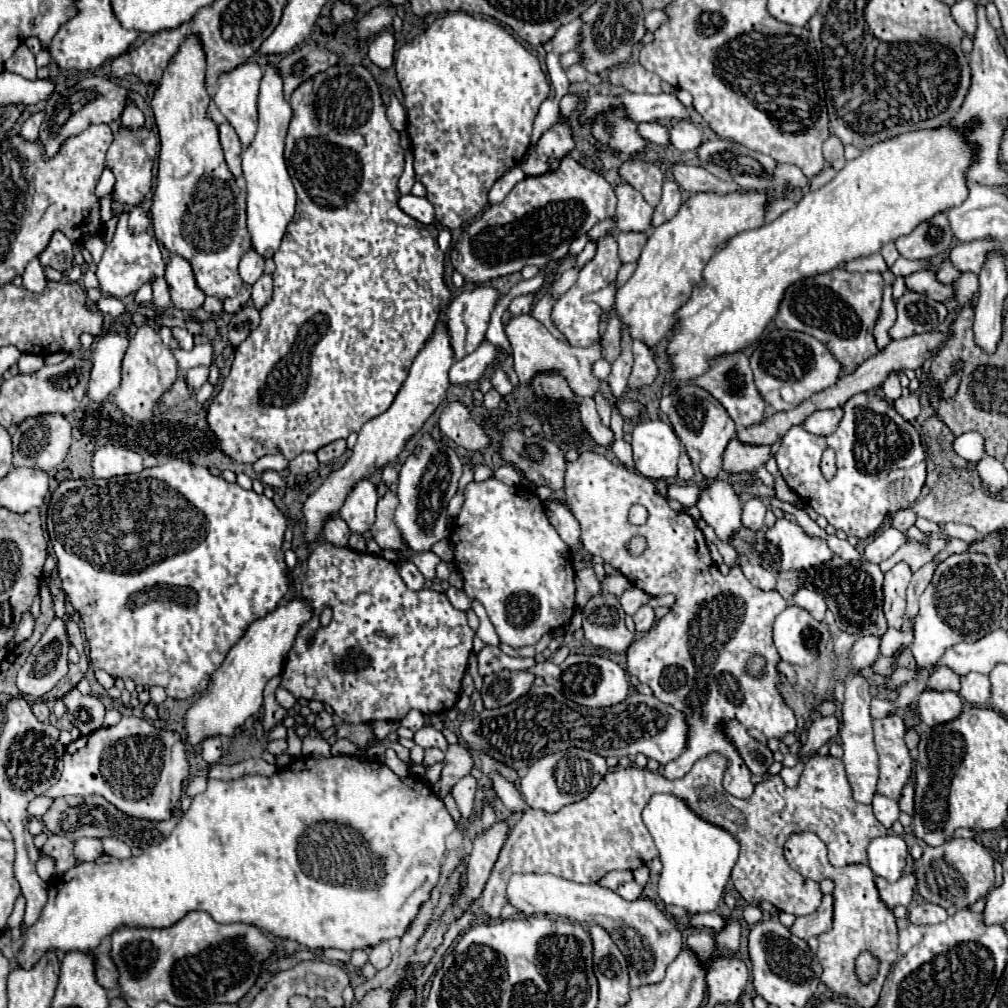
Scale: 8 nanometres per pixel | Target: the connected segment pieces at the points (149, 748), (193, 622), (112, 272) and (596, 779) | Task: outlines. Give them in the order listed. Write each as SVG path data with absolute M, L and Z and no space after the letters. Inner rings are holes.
M122 717L114 727L102 727L94 735L82 735L66 747L62 779L44 795L86 795L96 793L114 803L120 811L138 819L164 821L180 801L182 781L188 777L190 763L186 743L176 731L150 725L142 717Z
M168 459L156 467L148 467L142 473L132 475L118 475L110 479L66 479L58 485L52 493L48 503L48 535L54 547L54 555L58 559L58 575L62 581L62 589L68 595L72 607L80 613L84 633L90 647L90 665L94 669L108 671L114 679L132 679L136 685L150 687L160 685L166 689L166 695L172 699L190 699L196 693L202 693L208 687L210 675L224 663L230 647L242 639L248 625L254 619L270 613L288 593L288 567L284 563L284 531L286 531L286 517L274 505L272 499L266 495L258 495L252 489L246 491L238 483L230 483L222 477L212 475L206 467L194 465L186 459ZM130 527L136 527L134 535L138 537L140 545L130 545Z
M126 211L120 213L114 239L110 241L110 245L104 251L104 255L98 263L98 269L96 269L96 277L100 281L100 291L104 295L122 299L122 297L136 293L144 283L150 283L150 279L154 279L162 273L164 273L164 257L162 257L162 249L160 249L156 237L152 235L152 231L144 231L140 235L128 233L128 213Z
M570 747L566 751L552 753L552 755L538 759L528 769L528 773L522 777L520 791L530 807L544 809L548 813L556 813L564 805L570 805L570 803L584 799L602 781L606 771L608 771L608 765L606 765L606 759L602 755L596 755L596 753L586 751L586 749Z

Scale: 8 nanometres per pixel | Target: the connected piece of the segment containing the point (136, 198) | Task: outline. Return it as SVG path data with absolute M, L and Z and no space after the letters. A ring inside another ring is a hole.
M124 127L118 129L114 143L110 145L110 149L106 153L106 167L110 167L116 177L112 199L116 199L120 203L128 203L128 205L140 205L146 199L146 195L152 187L152 165L154 165L156 149L158 149L158 139L152 131L148 131L148 129L128 131Z

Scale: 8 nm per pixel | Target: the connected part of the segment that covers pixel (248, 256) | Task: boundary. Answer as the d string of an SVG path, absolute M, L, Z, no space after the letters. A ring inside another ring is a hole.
M250 247L242 259L240 259L240 277L244 283L254 283L254 279L258 279L264 273L264 257L256 253L254 247Z

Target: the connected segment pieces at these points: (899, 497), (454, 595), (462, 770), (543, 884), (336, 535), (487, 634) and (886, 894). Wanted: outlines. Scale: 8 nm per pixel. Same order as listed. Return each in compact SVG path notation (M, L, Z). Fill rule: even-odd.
M876 393L852 395L844 405L844 417L832 435L812 435L794 425L782 437L782 445L774 457L784 481L794 493L800 495L800 499L804 499L818 515L826 517L832 527L842 529L858 539L870 537L888 515L894 515L894 511L908 509L918 499L926 479L926 453L922 449L918 431L912 427L912 423L902 419L886 399L878 397ZM828 447L836 453L836 475L830 481L826 481L820 471L820 459Z
M448 587L446 597L450 599L450 603L452 603L456 609L460 609L460 611L468 611L468 609L470 609L470 599L468 599L468 595L466 595L462 589Z
M450 745L444 757L444 769L440 781L434 785L436 795L442 799L450 787L454 787L462 777L466 777L474 767L472 753L466 745Z
M550 873L544 875L512 875L508 883L508 901L518 907L524 915L558 915L570 921L600 925L608 931L612 941L618 945L628 961L630 985L658 983L664 979L666 967L682 951L682 931L678 923L666 911L648 897L638 897L634 901L622 899L616 891L602 887L598 883L580 885Z
M332 515L324 521L324 537L326 537L326 541L330 541L334 545L346 547L348 537L350 537L350 529L340 515Z
M471 600L472 610L475 612L477 617L480 619L479 627L476 631L478 636L488 645L498 647L500 640L498 635L490 622L488 615L483 607L483 605L478 600Z
M912 875L898 879L896 883L886 883L882 877L876 877L876 889L880 899L886 903L888 909L894 909L896 905L910 905L914 897L914 883L916 879Z

